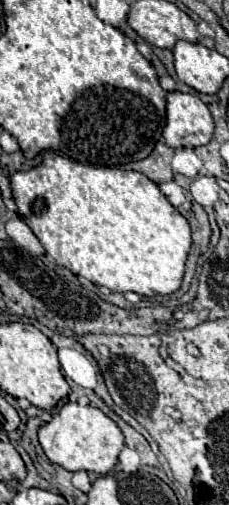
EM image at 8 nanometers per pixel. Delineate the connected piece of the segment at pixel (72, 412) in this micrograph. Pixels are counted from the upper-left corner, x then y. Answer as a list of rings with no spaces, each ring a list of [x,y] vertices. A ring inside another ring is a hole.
[[[67,402],[59,412],[53,414],[51,422],[39,428],[39,442],[53,464],[59,464],[71,472],[85,470],[103,476],[115,468],[117,456],[125,446],[125,438],[117,422],[113,422],[109,416],[105,416],[99,408],[91,404],[79,406],[73,402]]]

